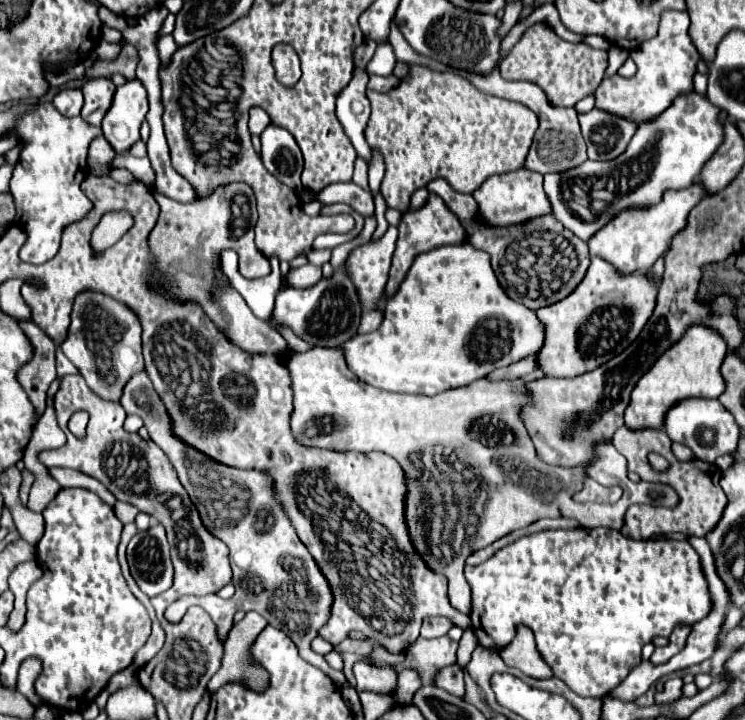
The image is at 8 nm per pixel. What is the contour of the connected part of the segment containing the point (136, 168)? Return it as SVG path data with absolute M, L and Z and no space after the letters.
M120 154L112 160L110 166L122 166L126 170L130 170L132 174L136 174L136 178L140 182L144 182L146 186L152 186L154 184L154 168L150 166L150 160L148 158L134 158L130 154Z

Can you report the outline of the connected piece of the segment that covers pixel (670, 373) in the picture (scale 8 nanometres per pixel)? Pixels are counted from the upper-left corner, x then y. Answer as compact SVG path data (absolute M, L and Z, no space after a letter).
M692 326L688 328L688 332L684 334L684 338L680 338L678 344L674 344L670 350L666 350L656 362L654 366L648 370L648 374L644 374L640 378L640 382L636 384L634 392L632 392L632 400L624 412L624 422L628 430L644 430L644 428L664 428L664 418L668 414L668 410L678 404L684 398L718 398L724 392L724 380L720 376L720 364L726 356L728 348L724 338L720 338L714 330L708 330L706 326Z

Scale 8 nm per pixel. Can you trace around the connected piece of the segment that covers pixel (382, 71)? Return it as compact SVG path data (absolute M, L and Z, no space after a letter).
M378 44L374 58L366 66L366 72L378 74L378 76L392 76L394 64L396 64L396 56L392 54L392 46L390 44Z

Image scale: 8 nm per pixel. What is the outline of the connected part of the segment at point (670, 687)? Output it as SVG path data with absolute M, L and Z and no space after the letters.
M674 676L674 678L668 678L666 684L664 684L664 690L662 692L656 692L654 698L658 704L664 704L664 702L674 702L678 700L682 694L682 678Z

